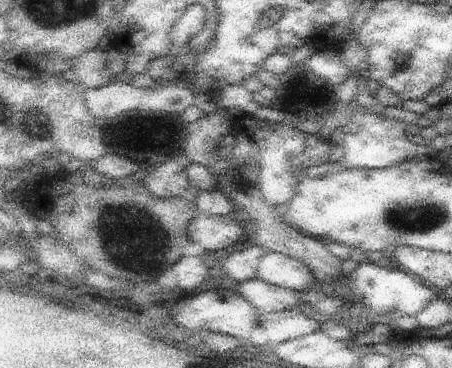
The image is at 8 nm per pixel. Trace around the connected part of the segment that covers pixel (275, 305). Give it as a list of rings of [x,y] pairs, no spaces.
[[[258,276],[237,284],[236,289],[260,314],[291,311],[303,302],[296,290],[270,284]]]

